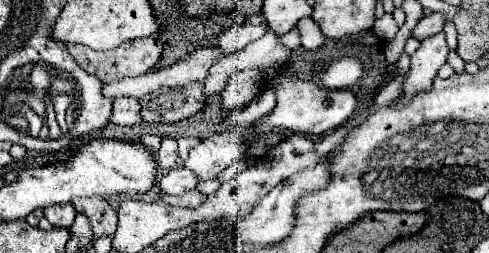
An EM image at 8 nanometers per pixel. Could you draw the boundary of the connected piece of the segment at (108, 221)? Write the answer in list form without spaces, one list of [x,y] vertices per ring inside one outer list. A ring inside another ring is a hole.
[[[87,197],[87,199],[75,199],[75,209],[83,213],[91,227],[93,233],[99,235],[113,235],[117,227],[117,211],[109,205],[109,201],[101,197]]]

